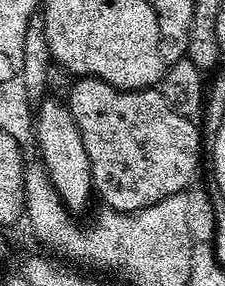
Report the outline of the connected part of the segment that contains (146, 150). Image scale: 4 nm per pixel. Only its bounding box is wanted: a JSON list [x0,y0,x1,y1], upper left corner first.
[68,77,202,213]

